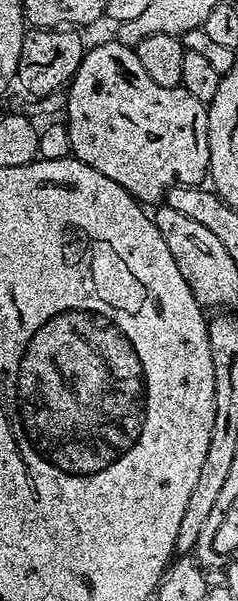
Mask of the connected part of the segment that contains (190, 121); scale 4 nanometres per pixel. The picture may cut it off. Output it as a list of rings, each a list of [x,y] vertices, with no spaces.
[[[113,42],[96,44],[85,51],[78,70],[66,85],[66,112],[71,155],[94,166],[98,174],[106,174],[122,186],[141,205],[156,206],[171,188],[180,184],[200,186],[208,176],[208,110],[198,98],[182,87],[167,89],[156,86],[138,60],[135,47]]]

